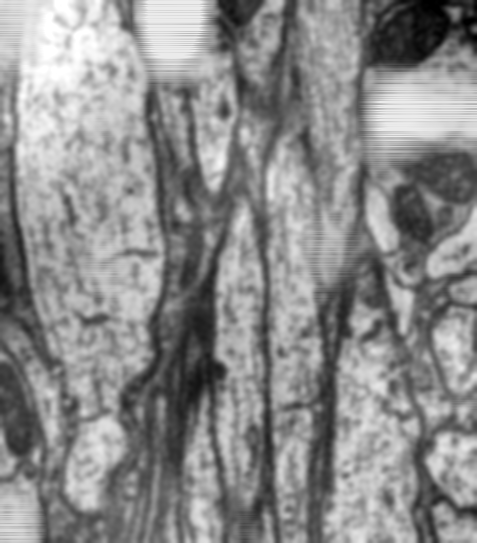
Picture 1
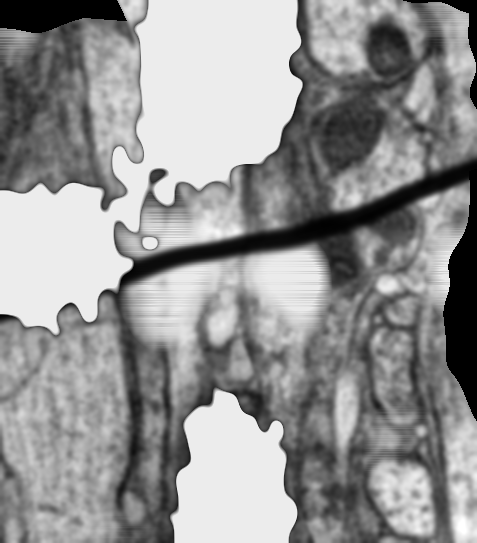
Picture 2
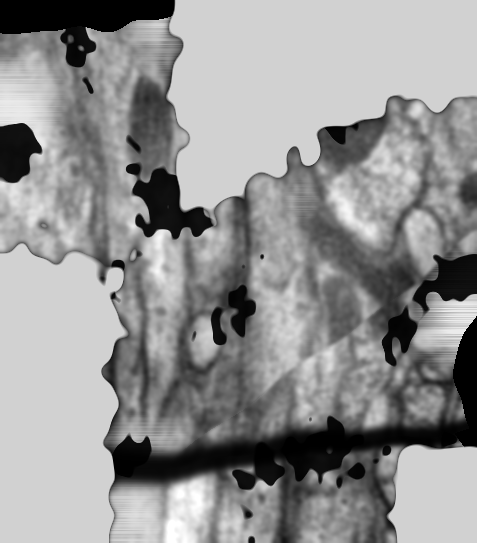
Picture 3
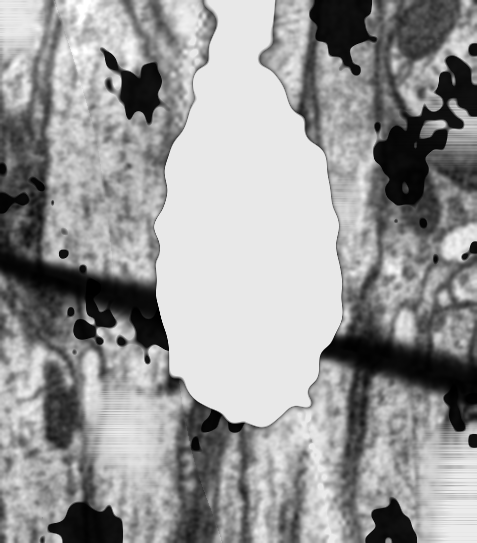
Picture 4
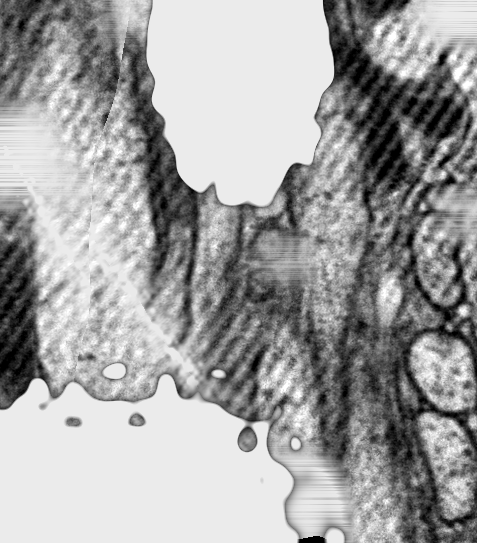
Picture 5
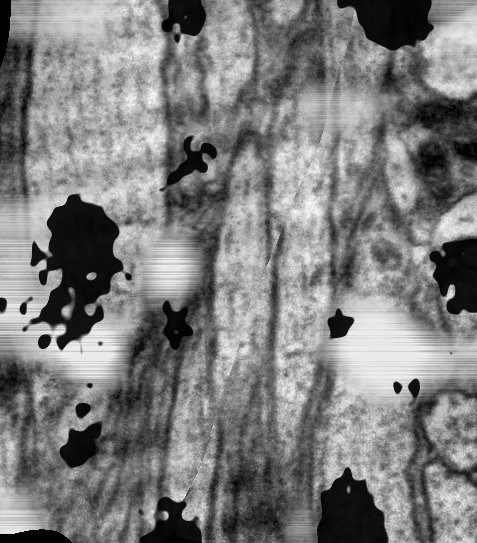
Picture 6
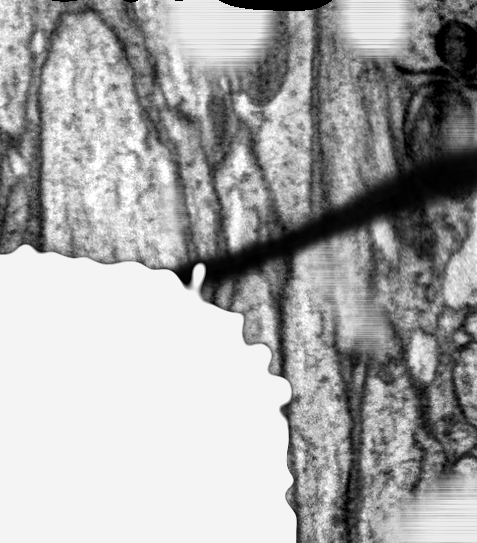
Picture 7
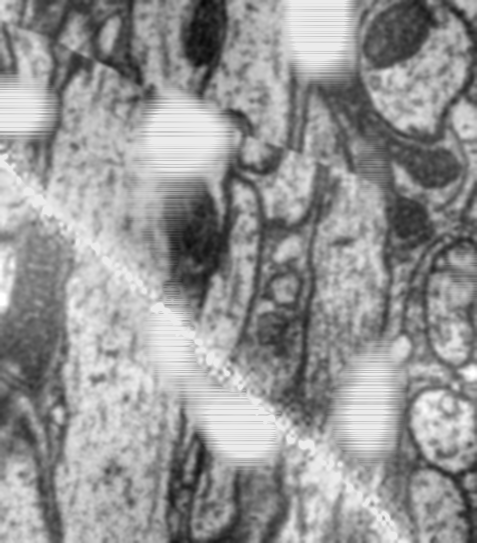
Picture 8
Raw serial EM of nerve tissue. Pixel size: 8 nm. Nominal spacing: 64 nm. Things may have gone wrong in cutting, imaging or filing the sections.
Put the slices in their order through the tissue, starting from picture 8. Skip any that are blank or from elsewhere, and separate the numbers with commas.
8, 5, 2, 3, 4, 7, 1, 6

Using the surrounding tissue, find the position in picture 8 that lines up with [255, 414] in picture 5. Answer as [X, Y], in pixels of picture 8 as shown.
[277, 474]

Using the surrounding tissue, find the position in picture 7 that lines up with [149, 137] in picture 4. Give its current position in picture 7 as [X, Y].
[163, 223]

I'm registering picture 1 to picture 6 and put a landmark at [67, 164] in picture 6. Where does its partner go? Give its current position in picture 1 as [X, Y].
[59, 201]

